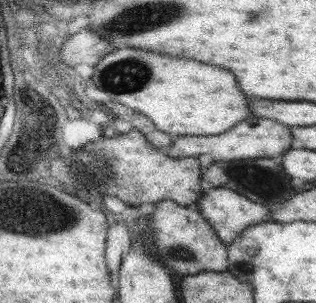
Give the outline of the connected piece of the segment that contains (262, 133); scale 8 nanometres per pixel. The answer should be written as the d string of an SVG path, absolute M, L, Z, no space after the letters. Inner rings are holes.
M251 116L249 120L239 122L239 126L233 126L229 130L213 136L178 135L165 153L173 158L196 157L206 154L211 155L211 158L216 161L273 158L282 156L291 149L291 142L293 142L293 136L291 136L290 126L279 124L269 118Z

